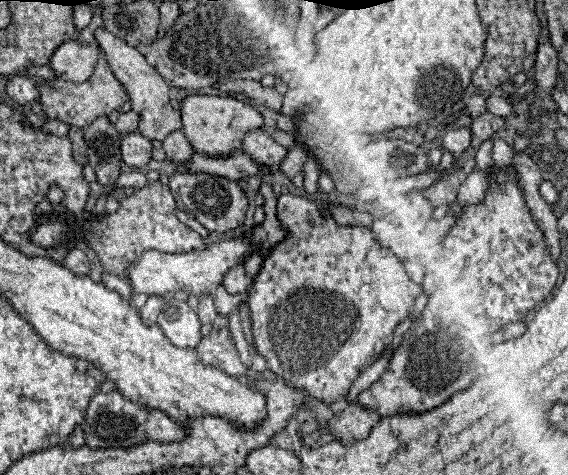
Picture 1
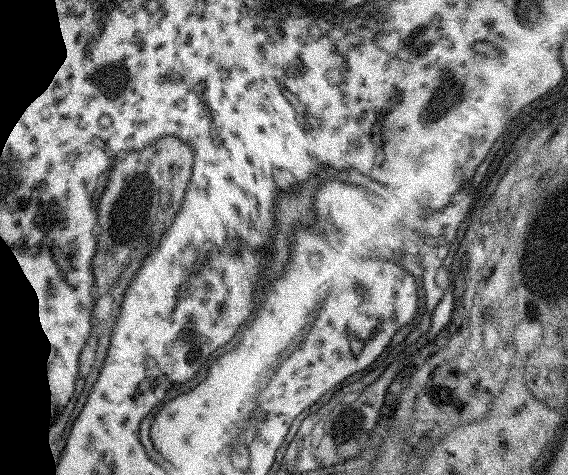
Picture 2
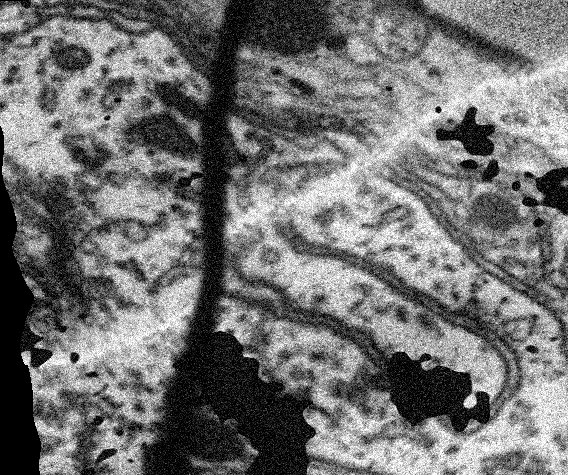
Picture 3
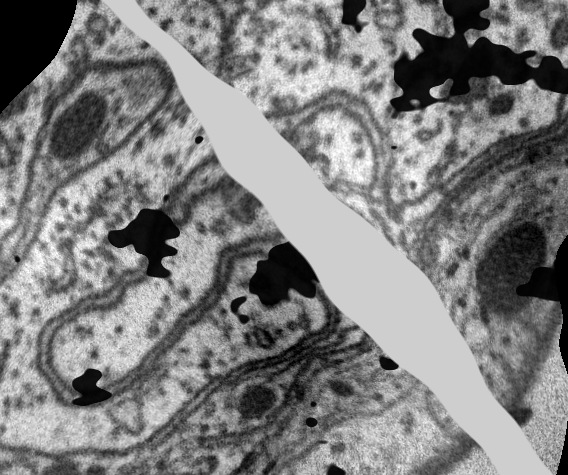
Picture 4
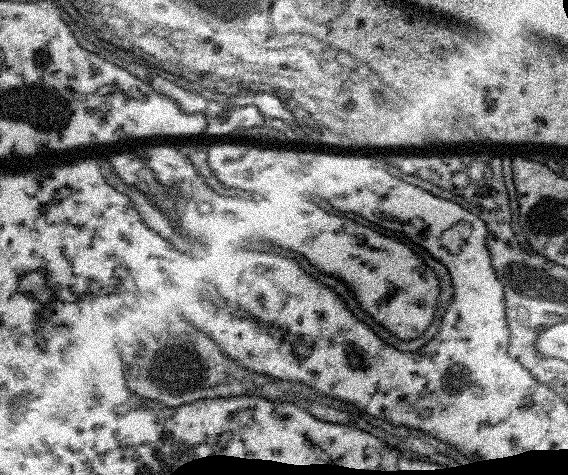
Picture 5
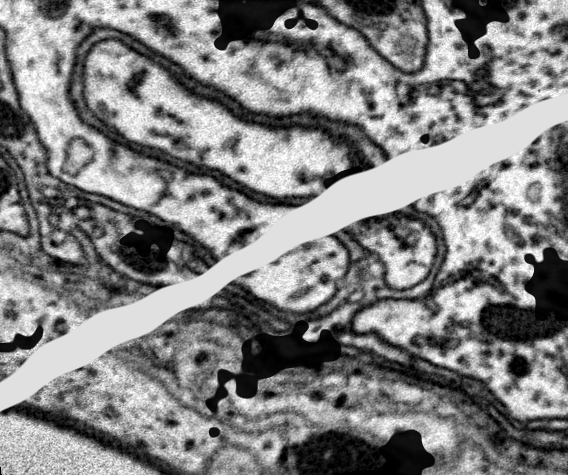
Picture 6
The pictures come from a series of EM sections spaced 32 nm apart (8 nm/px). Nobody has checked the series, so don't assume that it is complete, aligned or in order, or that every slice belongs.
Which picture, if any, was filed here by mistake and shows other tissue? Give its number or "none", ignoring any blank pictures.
1

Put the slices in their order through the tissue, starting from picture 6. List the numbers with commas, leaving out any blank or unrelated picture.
6, 5, 4, 3, 2

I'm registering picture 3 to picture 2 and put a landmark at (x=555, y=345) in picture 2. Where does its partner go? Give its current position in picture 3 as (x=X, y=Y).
(x=369, y=22)

